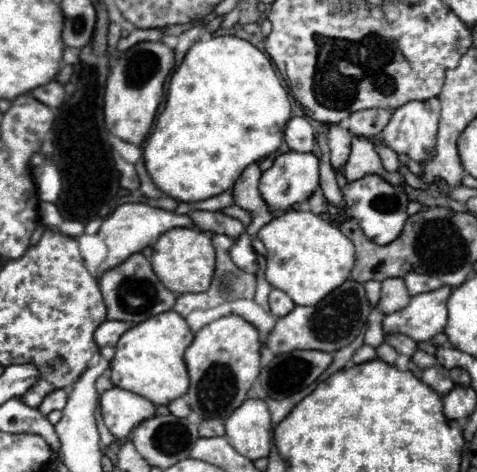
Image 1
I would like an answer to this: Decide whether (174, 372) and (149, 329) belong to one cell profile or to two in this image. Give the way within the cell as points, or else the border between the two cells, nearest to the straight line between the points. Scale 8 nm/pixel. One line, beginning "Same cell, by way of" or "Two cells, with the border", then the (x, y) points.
Same cell, by way of (176, 370)

